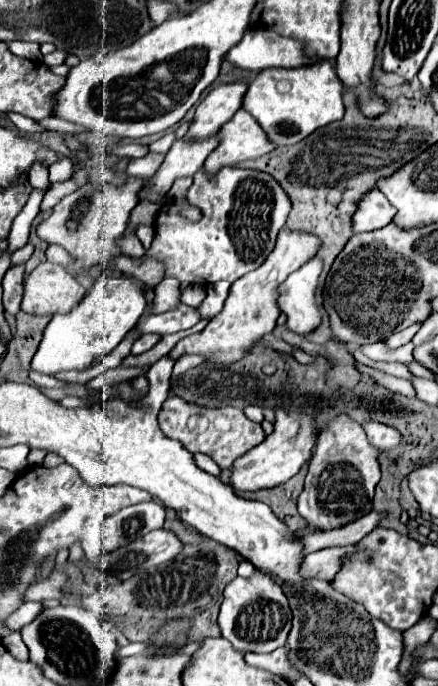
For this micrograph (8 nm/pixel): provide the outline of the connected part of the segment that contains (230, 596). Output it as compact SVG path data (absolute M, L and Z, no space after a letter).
M253 575L251 579L237 577L233 579L223 593L219 627L221 635L233 643L241 653L271 653L287 643L291 631L291 609L283 589L265 575Z

